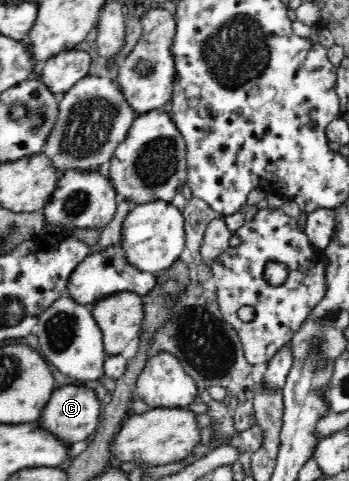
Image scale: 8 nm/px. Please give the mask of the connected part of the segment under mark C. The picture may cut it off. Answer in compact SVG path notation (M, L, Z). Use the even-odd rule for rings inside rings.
M82 383L79 385L66 384L55 389L45 408L46 412L42 412L42 418L38 418L38 422L46 424L48 430L58 432L56 435L66 441L72 441L72 444L83 441L94 434L94 430L98 428L100 416L102 416L102 404L96 389Z

